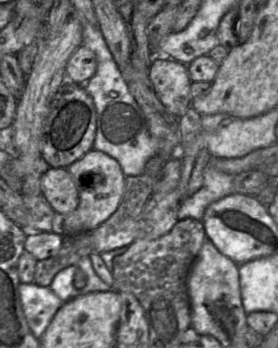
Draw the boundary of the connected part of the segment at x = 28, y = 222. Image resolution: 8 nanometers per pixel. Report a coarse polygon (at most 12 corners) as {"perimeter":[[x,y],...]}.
{"perimeter":[[42,194],[22,195],[25,235],[64,235],[63,219]]}

